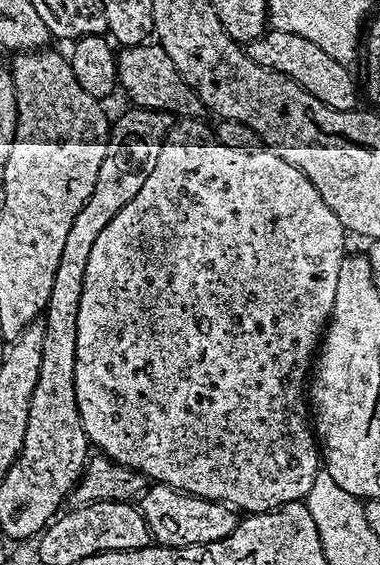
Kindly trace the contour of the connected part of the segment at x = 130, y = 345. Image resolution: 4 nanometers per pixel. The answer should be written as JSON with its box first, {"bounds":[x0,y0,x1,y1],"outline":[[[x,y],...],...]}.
{"bounds":[76,118,348,513],"outline":[[[183,118],[175,122],[171,127],[164,145],[160,149],[160,157],[156,157],[156,166],[152,168],[152,173],[148,173],[148,181],[140,188],[140,193],[104,225],[104,230],[100,237],[96,237],[96,245],[92,245],[92,253],[88,256],[88,269],[84,269],[84,293],[80,293],[80,313],[76,313],[76,405],[80,409],[80,421],[84,425],[84,433],[91,444],[94,443],[99,452],[107,455],[112,461],[120,465],[128,465],[136,469],[141,475],[145,475],[147,480],[155,483],[163,483],[169,487],[174,487],[177,491],[187,491],[190,495],[204,497],[212,501],[226,503],[230,507],[242,513],[257,513],[259,511],[276,511],[286,503],[297,503],[305,500],[308,489],[312,489],[312,481],[316,481],[320,470],[320,447],[316,442],[316,432],[312,426],[312,412],[308,406],[308,376],[312,371],[312,360],[319,350],[323,334],[329,324],[330,314],[336,301],[336,280],[340,278],[340,265],[348,254],[346,248],[346,238],[348,232],[340,225],[340,217],[324,205],[324,197],[284,157],[280,157],[273,149],[246,150],[244,148],[233,148],[229,145],[222,145],[217,140],[215,132],[205,127],[205,122],[197,119]]]}

